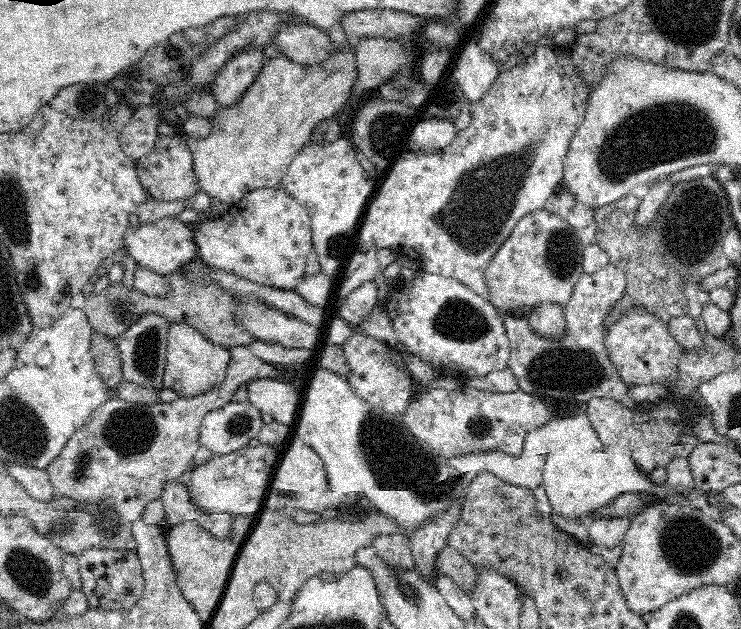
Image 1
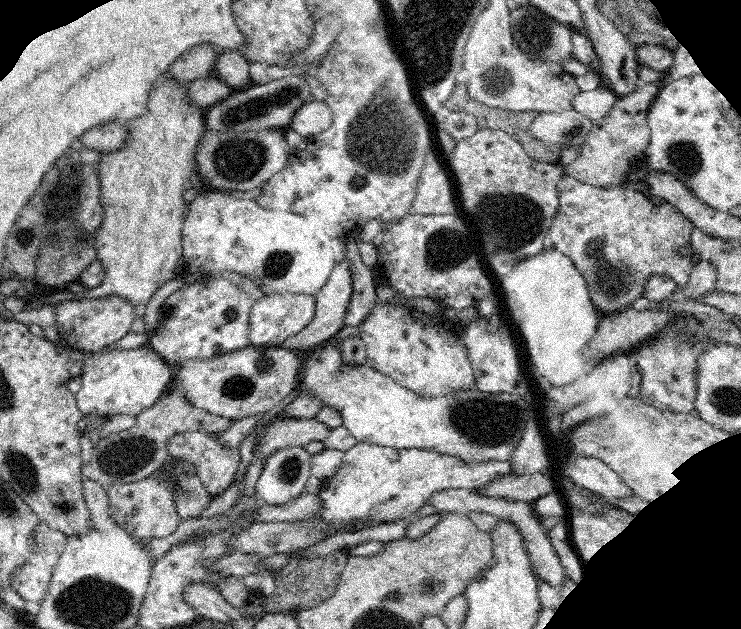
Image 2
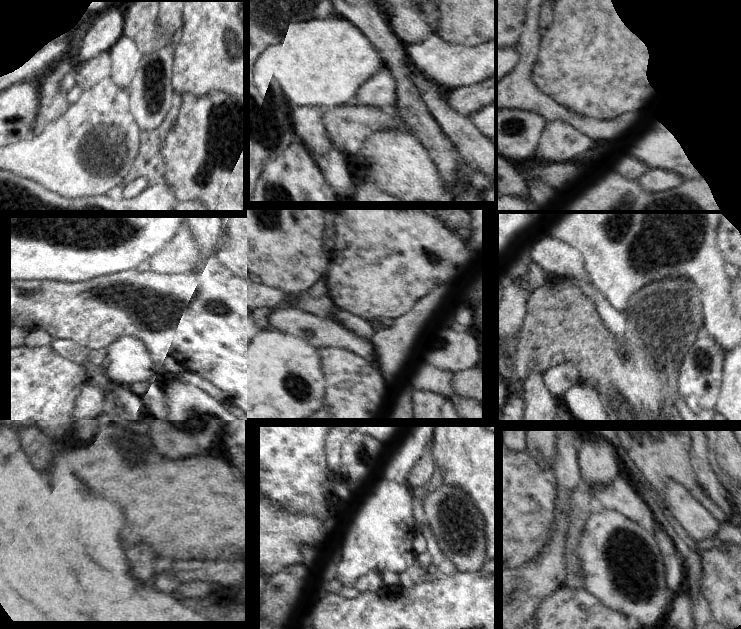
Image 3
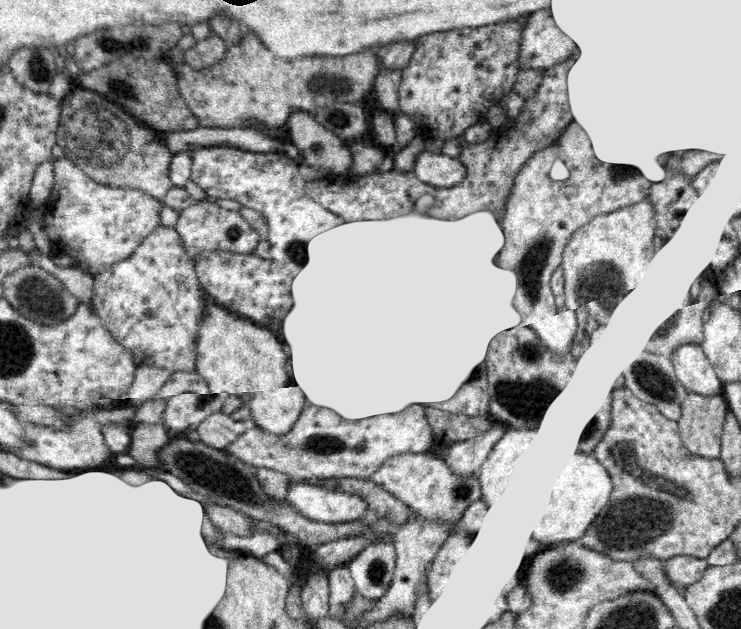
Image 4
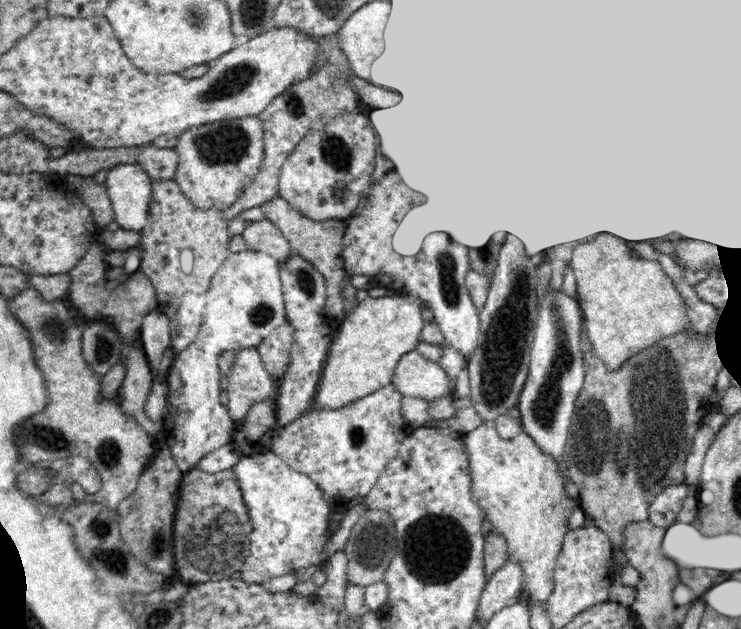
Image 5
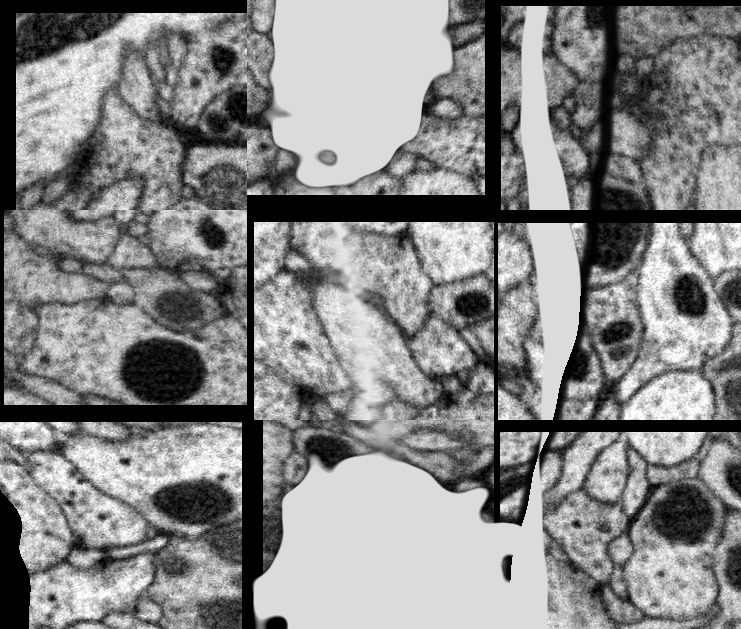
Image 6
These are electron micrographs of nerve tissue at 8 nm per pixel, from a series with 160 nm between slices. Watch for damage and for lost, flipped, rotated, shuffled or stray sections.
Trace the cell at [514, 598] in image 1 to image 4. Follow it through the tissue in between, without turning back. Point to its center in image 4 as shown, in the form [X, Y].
[373, 570]

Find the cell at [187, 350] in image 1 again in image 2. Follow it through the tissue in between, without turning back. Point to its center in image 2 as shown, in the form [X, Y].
[216, 464]

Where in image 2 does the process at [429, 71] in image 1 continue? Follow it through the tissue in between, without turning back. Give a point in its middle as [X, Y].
[233, 68]

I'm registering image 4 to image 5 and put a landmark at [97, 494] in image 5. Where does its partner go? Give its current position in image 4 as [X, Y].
[183, 53]

